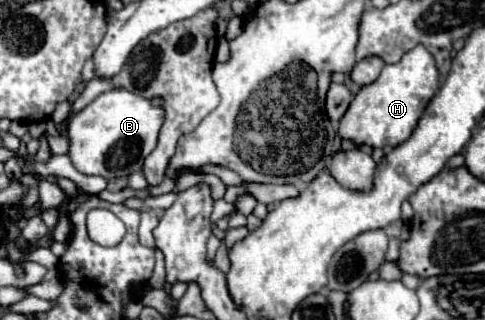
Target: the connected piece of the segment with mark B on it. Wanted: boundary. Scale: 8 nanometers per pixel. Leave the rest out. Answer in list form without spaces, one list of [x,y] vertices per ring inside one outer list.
[[[112,87],[70,119],[68,157],[80,173],[100,175],[104,179],[124,177],[140,171],[144,159],[156,147],[160,127],[164,125],[164,113],[162,97],[146,99],[124,87]]]

